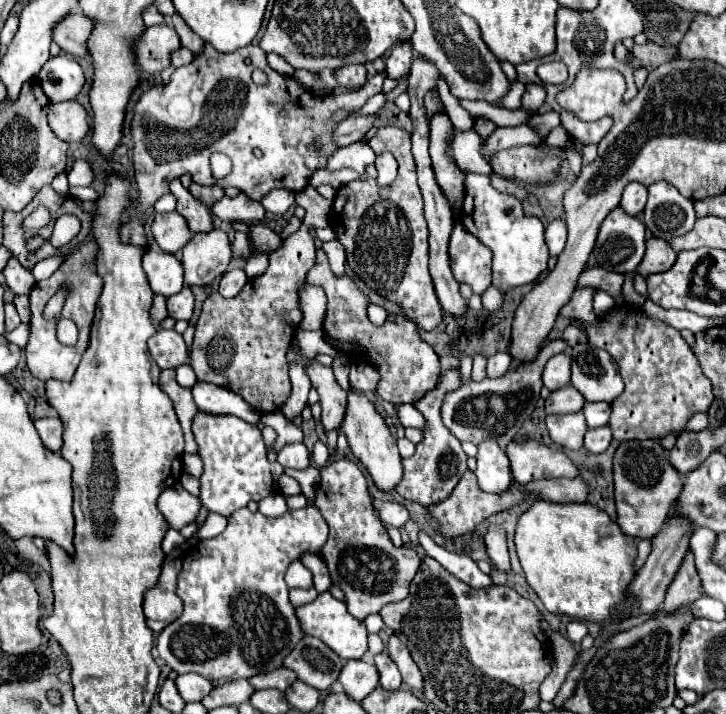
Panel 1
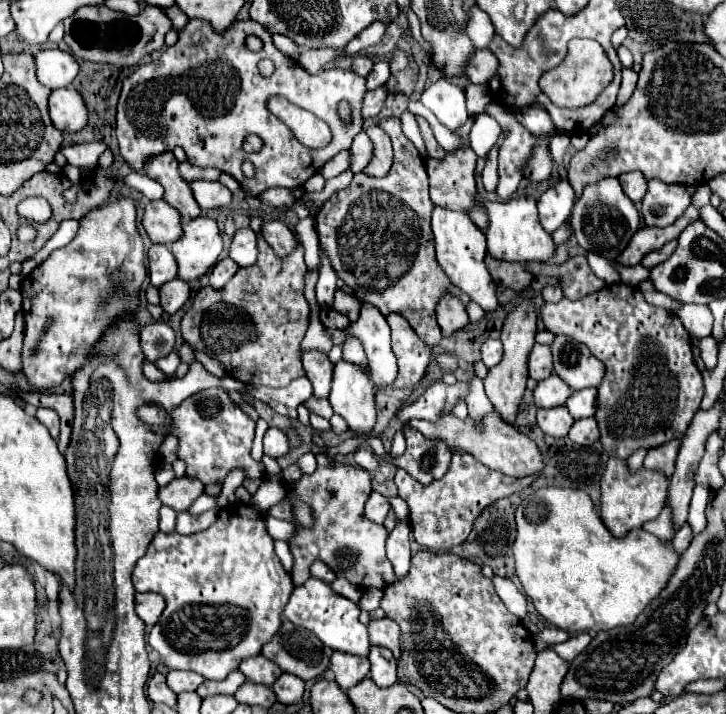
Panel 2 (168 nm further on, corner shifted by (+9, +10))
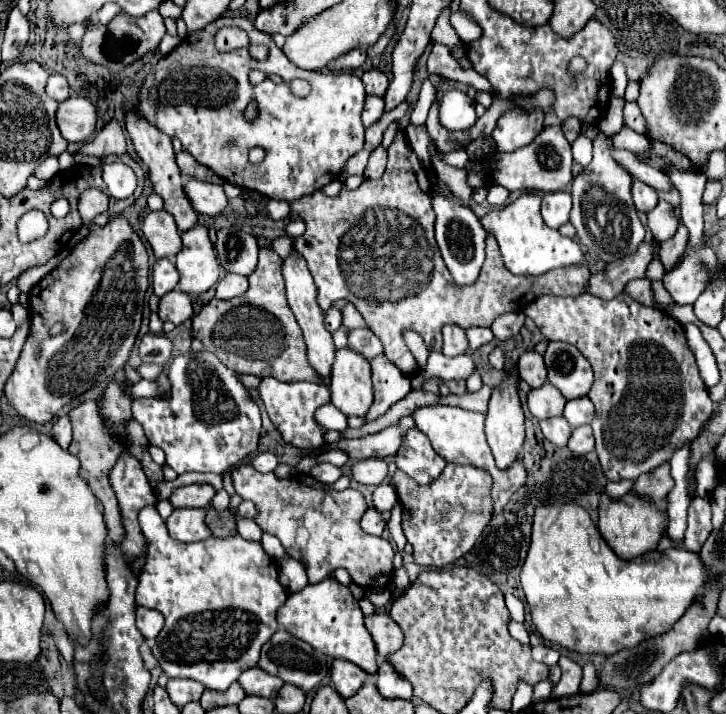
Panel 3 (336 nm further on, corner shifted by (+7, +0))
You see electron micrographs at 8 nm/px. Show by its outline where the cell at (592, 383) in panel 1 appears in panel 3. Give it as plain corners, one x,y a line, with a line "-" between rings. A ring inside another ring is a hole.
550,342
544,354
548,366
548,380
568,400
582,398
594,384
590,362
566,342

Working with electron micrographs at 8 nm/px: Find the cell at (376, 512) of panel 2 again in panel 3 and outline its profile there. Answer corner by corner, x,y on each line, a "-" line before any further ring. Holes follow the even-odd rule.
374,506
366,510
366,514
362,516
360,524
362,524
362,530
366,534
374,534
374,536
380,536
384,532
384,528
386,528
386,520
382,518
382,514

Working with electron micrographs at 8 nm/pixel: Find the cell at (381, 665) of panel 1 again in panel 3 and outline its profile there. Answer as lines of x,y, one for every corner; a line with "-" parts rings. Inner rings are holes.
380,660
376,672
376,686
384,698
412,698
412,684
394,672
388,660

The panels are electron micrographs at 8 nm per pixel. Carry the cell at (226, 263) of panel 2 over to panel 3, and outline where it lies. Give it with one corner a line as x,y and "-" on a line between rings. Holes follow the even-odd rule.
226,274
218,284
216,284
216,298
234,298
244,294
248,288
248,278
238,276
238,274

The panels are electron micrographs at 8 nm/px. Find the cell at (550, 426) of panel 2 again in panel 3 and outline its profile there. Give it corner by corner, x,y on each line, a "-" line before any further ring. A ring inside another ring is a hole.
564,416
542,420
540,428
542,428
542,434
556,446
566,446
572,436
572,428

